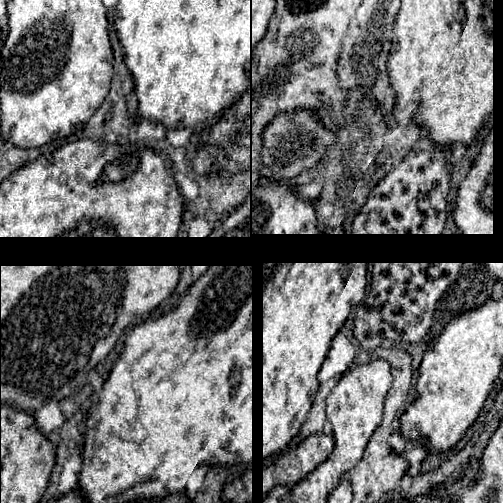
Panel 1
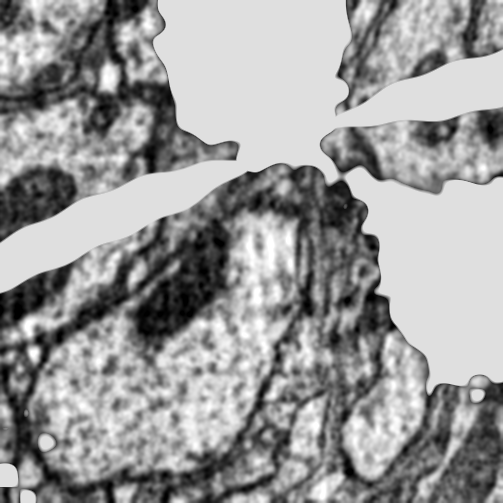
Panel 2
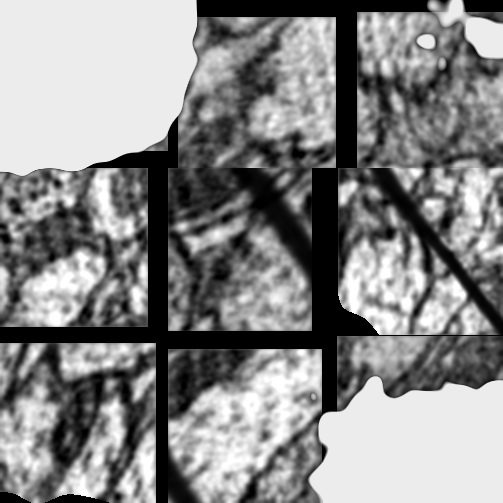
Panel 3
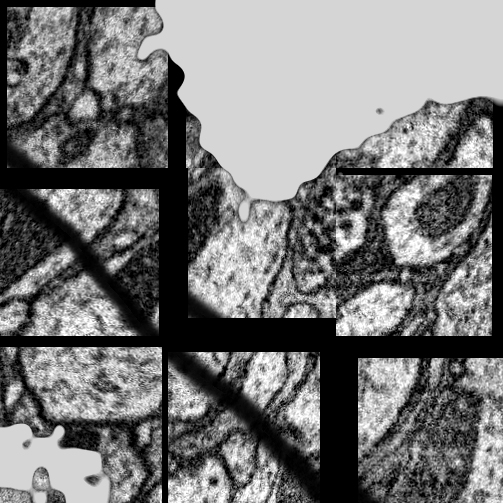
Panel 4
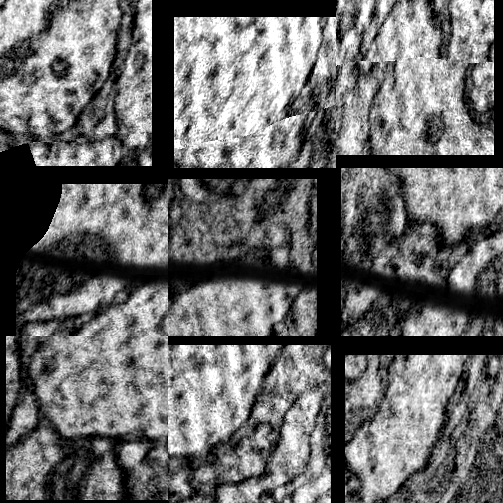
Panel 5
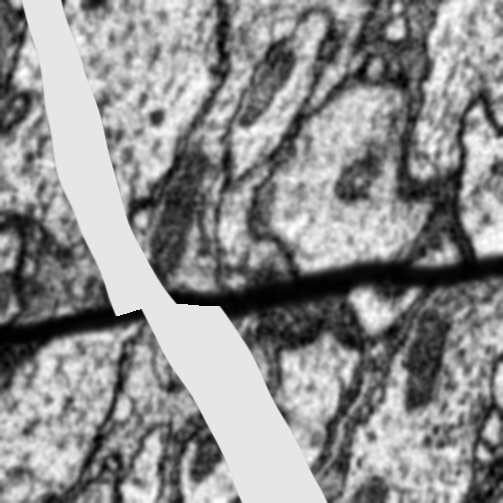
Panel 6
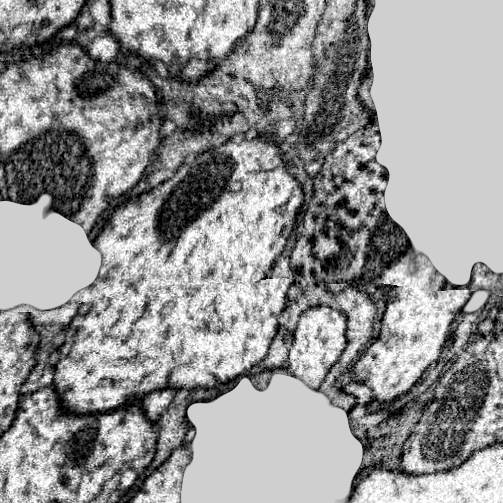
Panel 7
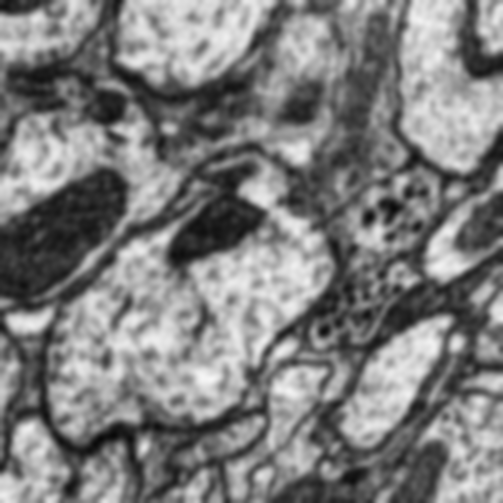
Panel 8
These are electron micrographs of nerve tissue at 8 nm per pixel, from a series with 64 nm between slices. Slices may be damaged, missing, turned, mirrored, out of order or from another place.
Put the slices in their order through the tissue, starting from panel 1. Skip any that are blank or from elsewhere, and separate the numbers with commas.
1, 8, 7, 4, 3, 5, 2, 6

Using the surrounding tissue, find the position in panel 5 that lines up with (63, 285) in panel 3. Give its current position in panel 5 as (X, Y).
(434, 325)

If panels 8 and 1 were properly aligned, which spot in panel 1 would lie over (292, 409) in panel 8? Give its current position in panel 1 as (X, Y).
(355, 429)

